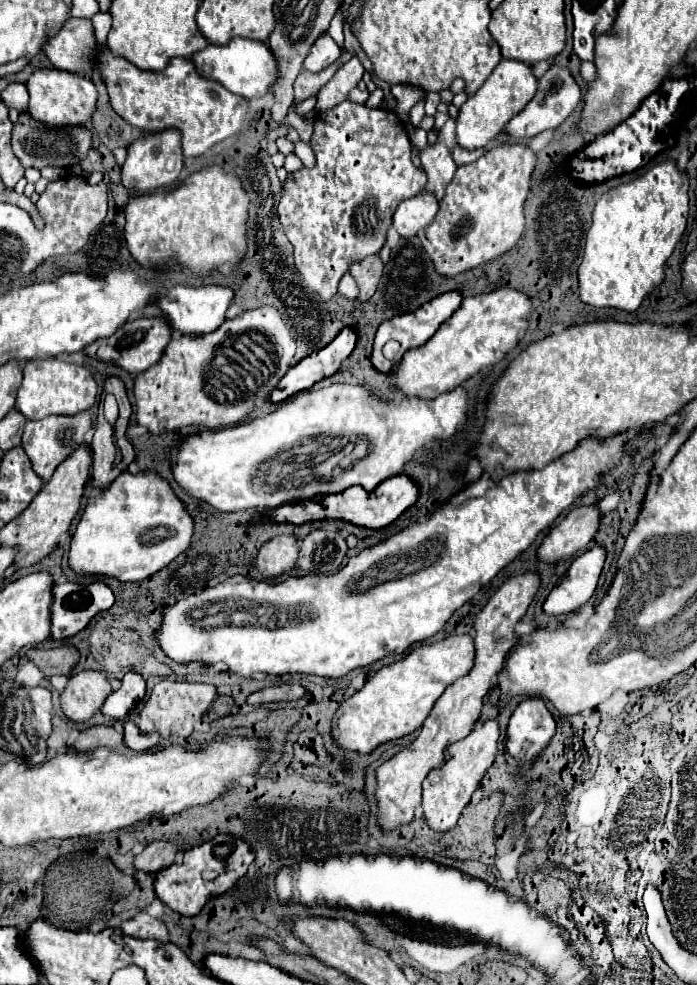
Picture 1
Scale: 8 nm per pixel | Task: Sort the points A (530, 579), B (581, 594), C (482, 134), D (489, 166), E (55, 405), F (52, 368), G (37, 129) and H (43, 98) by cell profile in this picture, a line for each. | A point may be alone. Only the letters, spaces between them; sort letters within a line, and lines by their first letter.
A
B
C
D
E F
G
H

